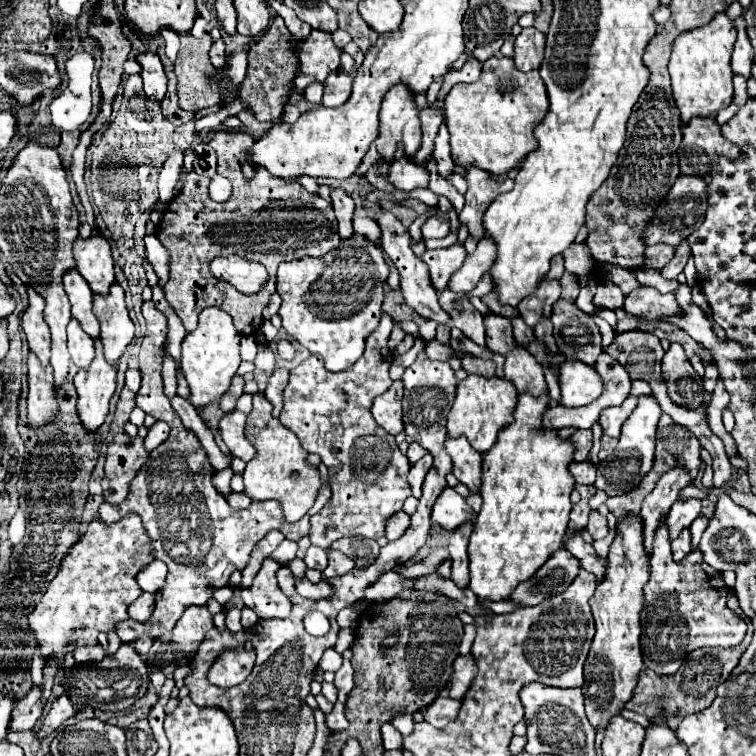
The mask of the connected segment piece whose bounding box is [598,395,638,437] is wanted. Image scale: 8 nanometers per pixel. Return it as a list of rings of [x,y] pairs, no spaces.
[[[626,397],[624,403],[616,405],[616,407],[606,407],[602,413],[600,413],[600,425],[602,425],[602,431],[604,435],[610,435],[610,437],[618,437],[620,435],[620,427],[622,423],[630,417],[630,413],[634,411],[636,407],[636,397]]]

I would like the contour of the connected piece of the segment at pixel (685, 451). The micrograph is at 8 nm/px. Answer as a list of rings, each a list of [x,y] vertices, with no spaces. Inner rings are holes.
[[[662,415],[658,433],[656,433],[656,457],[654,457],[654,471],[662,475],[676,463],[690,467],[692,479],[700,467],[700,443],[698,439],[682,425],[674,423],[668,415]]]

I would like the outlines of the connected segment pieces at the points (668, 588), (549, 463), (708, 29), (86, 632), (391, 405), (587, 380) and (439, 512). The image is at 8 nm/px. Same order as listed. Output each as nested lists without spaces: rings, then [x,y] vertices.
[[[666,517],[654,531],[650,555],[650,579],[644,587],[642,609],[642,657],[644,667],[662,675],[678,671],[684,657],[700,647],[736,647],[746,635],[746,623],[726,607],[730,595],[722,573],[716,573],[702,557],[700,549],[690,551],[686,561],[674,561]]]
[[[520,395],[516,405],[514,423],[500,431],[496,445],[484,457],[484,475],[480,495],[484,499],[480,513],[474,521],[474,531],[468,543],[468,559],[470,559],[470,589],[478,597],[478,605],[484,607],[486,601],[504,601],[512,595],[518,583],[530,579],[550,555],[562,547],[562,537],[568,529],[568,513],[570,513],[570,491],[574,487],[574,477],[568,473],[568,465],[572,463],[574,447],[570,441],[560,441],[556,431],[538,431],[538,423],[542,413],[548,407],[548,397],[532,397]]]
[[[726,13],[714,15],[714,19],[702,27],[678,35],[674,41],[668,71],[672,77],[672,97],[680,109],[680,117],[688,123],[692,117],[714,117],[720,109],[730,105],[732,77],[730,57],[736,43],[736,27]]]
[[[126,515],[110,527],[100,523],[100,519],[88,523],[86,533],[70,549],[58,575],[50,581],[40,603],[28,615],[36,641],[52,653],[74,641],[94,643],[98,641],[98,633],[114,631],[118,621],[128,619],[128,605],[142,593],[134,577],[150,561],[154,561],[150,539],[138,515]]]
[[[394,381],[392,387],[386,393],[378,395],[372,403],[372,415],[374,415],[376,423],[392,435],[396,435],[404,429],[404,425],[402,425],[402,407],[400,407],[402,391],[404,391],[402,381]]]
[[[580,361],[560,363],[558,379],[562,407],[588,405],[602,393],[602,379],[598,379],[598,373]]]
[[[444,487],[438,495],[434,509],[432,509],[432,521],[440,523],[444,529],[454,529],[464,521],[472,519],[472,509],[466,503],[462,495],[458,495],[452,487]]]

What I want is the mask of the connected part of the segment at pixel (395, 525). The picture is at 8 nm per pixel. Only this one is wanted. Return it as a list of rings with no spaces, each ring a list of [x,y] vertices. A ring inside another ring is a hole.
[[[404,511],[394,513],[388,523],[386,523],[386,539],[388,541],[396,541],[398,537],[404,535],[404,531],[410,527],[410,515],[406,515]]]

